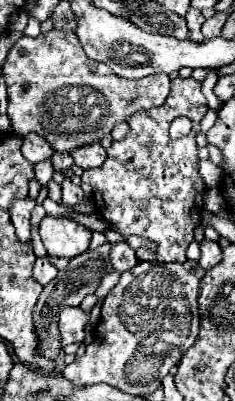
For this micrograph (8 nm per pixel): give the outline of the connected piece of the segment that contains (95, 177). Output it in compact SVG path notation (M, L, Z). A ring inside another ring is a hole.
M180 76L174 78L166 102L152 112L144 112L144 114L138 112L136 116L132 116L132 120L128 120L130 132L126 134L124 140L112 142L112 146L108 148L106 162L100 168L86 170L82 174L82 182L92 186L92 198L94 198L98 214L104 220L108 220L114 226L114 230L118 230L124 238L128 238L130 234L136 234L136 236L142 236L156 244L156 252L152 252L148 248L138 248L136 256L140 260L184 262L186 248L194 240L194 228L200 224L200 214L204 210L202 198L206 192L206 184L198 172L200 158L198 158L196 134L200 132L202 116L208 112L208 104L206 104L206 98L200 88L202 88L202 84L196 82L194 78L180 78ZM176 116L188 116L194 124L192 132L182 140L172 140L168 136L168 126Z

